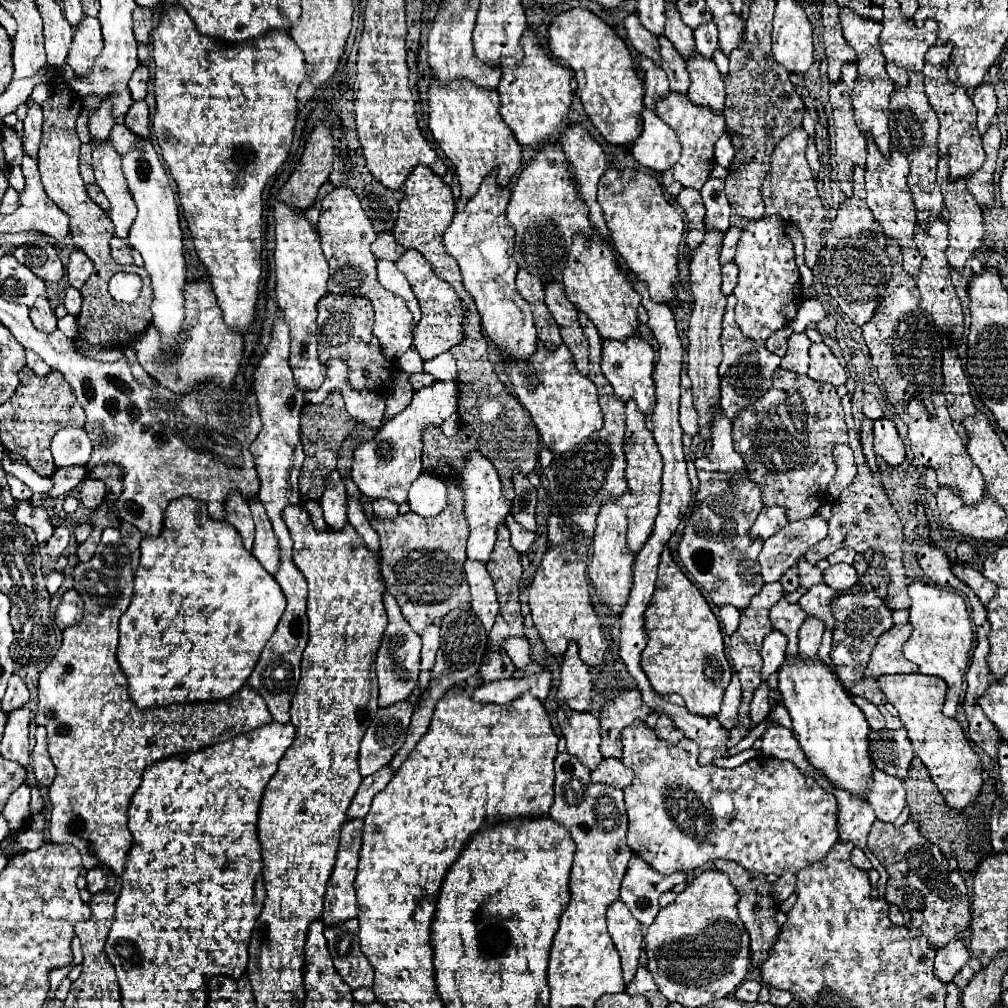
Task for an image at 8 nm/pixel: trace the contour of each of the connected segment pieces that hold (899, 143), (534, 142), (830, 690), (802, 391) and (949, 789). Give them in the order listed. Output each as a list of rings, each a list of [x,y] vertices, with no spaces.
[[[909,72],[909,84],[905,88],[895,88],[891,94],[889,104],[889,132],[891,132],[891,146],[903,152],[903,156],[909,160],[909,188],[917,206],[917,222],[927,228],[929,216],[939,216],[943,212],[943,196],[937,186],[935,174],[937,174],[937,134],[939,124],[937,116],[925,96],[923,90],[923,74],[921,72]]]
[[[529,28],[521,36],[521,48],[525,52],[521,62],[511,62],[511,58],[501,60],[503,76],[501,84],[497,86],[497,92],[501,96],[499,114],[513,130],[521,146],[537,150],[567,118],[571,106],[571,74],[569,68],[557,64],[543,52],[535,32]]]
[[[785,660],[779,668],[779,692],[793,720],[793,734],[799,740],[809,762],[835,786],[865,798],[871,784],[873,762],[869,760],[869,724],[855,706],[835,672],[821,660]]]
[[[781,368],[773,376],[773,388],[733,422],[735,452],[743,458],[749,478],[763,488],[763,504],[787,508],[789,522],[813,516],[825,502],[827,486],[835,476],[833,446],[847,440],[837,390]]]
[[[887,674],[887,676],[877,678],[877,686],[887,696],[887,702],[891,702],[897,708],[899,718],[903,726],[907,728],[907,736],[913,744],[913,754],[921,758],[931,780],[941,790],[945,804],[953,810],[961,810],[973,804],[973,800],[977,798],[983,786],[983,776],[981,776],[983,768],[979,764],[979,756],[971,750],[961,730],[961,724],[941,714],[947,684],[937,676]]]

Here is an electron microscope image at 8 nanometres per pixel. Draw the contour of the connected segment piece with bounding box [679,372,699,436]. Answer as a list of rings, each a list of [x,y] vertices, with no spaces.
[[[685,372],[681,376],[681,408],[679,408],[679,414],[681,414],[683,432],[689,436],[695,436],[699,432],[699,424],[697,424],[697,412],[693,408],[693,398],[689,392],[689,376]]]

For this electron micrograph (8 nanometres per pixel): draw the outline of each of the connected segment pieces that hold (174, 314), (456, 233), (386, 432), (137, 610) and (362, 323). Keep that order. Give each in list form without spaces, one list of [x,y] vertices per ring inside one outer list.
[[[141,138],[129,152],[125,152],[121,156],[121,168],[127,180],[127,188],[137,204],[137,218],[131,226],[129,242],[137,252],[141,252],[145,260],[145,270],[153,280],[153,324],[157,324],[163,336],[163,344],[173,346],[183,326],[183,286],[187,282],[177,200],[171,190],[167,172],[149,140]]]
[[[491,170],[491,174],[487,174],[483,178],[477,194],[473,194],[469,198],[467,206],[453,216],[453,222],[449,224],[449,228],[443,234],[443,246],[459,262],[459,268],[463,274],[463,284],[477,304],[477,310],[481,316],[481,328],[485,330],[489,342],[495,346],[497,352],[509,352],[511,358],[519,362],[519,360],[527,360],[533,354],[533,350],[537,346],[537,332],[535,332],[535,326],[531,320],[531,308],[515,288],[515,274],[517,274],[517,262],[513,258],[515,228],[509,224],[509,220],[505,216],[505,208],[509,204],[509,194],[511,194],[509,186],[499,186],[497,170]]]
[[[435,382],[433,386],[417,390],[411,404],[401,414],[385,422],[373,440],[367,440],[355,448],[351,478],[357,484],[359,492],[369,498],[387,498],[397,504],[405,502],[409,484],[413,484],[413,480],[423,472],[421,468],[423,432],[435,424],[441,426],[455,412],[457,412],[455,382]]]
[[[179,498],[171,500],[165,518],[163,518],[163,530],[159,536],[143,536],[141,540],[141,560],[135,570],[135,580],[133,580],[133,598],[129,608],[119,620],[119,648],[117,648],[117,658],[127,674],[129,680],[129,696],[139,708],[149,708],[149,706],[169,706],[169,704],[187,704],[187,702],[209,702],[209,700],[223,700],[229,698],[233,692],[237,692],[253,672],[259,654],[267,640],[273,636],[283,610],[285,610],[285,596],[281,592],[281,586],[275,582],[271,574],[267,574],[261,564],[255,560],[251,552],[245,552],[241,544],[241,536],[229,522],[217,522],[211,520],[207,514],[207,506],[199,500],[193,498]]]
[[[327,294],[317,304],[317,334],[319,334],[319,360],[343,358],[349,362],[349,376],[355,390],[373,388],[373,392],[385,392],[391,384],[393,362],[385,360],[381,346],[373,336],[373,306],[369,300],[359,296],[339,296]]]

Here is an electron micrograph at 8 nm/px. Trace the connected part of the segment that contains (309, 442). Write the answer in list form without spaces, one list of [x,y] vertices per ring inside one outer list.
[[[333,390],[325,402],[317,404],[317,406],[305,406],[301,412],[301,444],[305,450],[305,462],[301,468],[301,476],[299,476],[299,490],[303,496],[321,498],[321,492],[325,488],[325,480],[329,476],[329,472],[335,470],[337,464],[337,452],[343,444],[343,440],[349,436],[349,432],[355,428],[355,420],[349,416],[349,412],[345,410],[345,402],[339,390]]]

